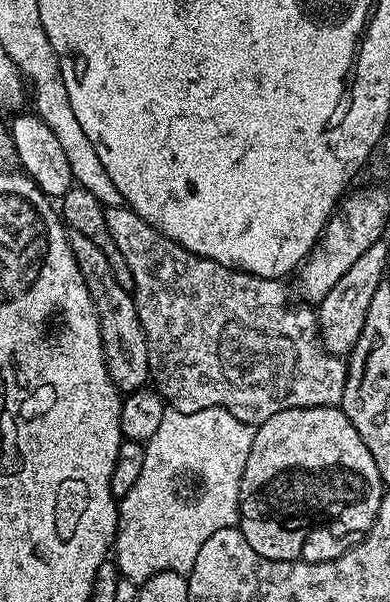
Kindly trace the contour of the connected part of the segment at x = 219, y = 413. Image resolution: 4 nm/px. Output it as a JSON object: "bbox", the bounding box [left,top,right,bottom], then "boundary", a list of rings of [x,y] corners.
{"bbox":[112,406,254,584],"boundary":[[[223,406],[191,414],[167,409],[156,436],[144,444],[144,468],[136,484],[117,503],[118,537],[112,554],[121,577],[141,584],[169,570],[189,575],[204,540],[220,528],[239,525],[240,480],[254,431]]]}

